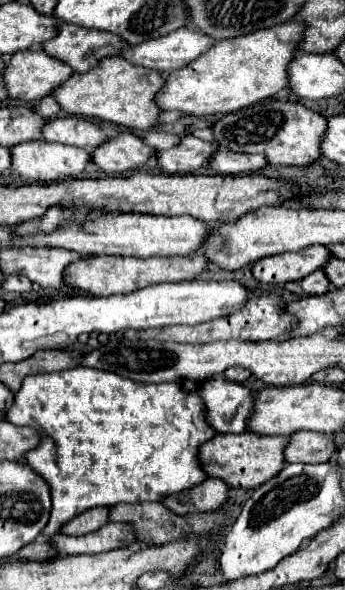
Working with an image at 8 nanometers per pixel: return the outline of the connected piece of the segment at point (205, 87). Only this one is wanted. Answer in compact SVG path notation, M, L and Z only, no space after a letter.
M288 21L284 25L218 41L208 53L170 73L156 101L164 111L178 109L186 115L232 113L260 103L288 87L288 65L296 55L300 37L304 37L304 25L300 25L300 21Z

